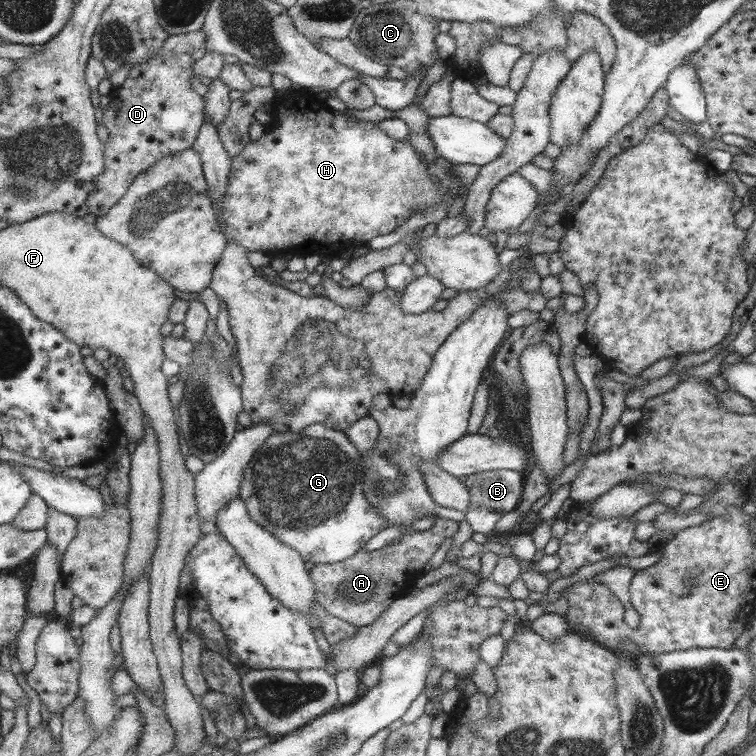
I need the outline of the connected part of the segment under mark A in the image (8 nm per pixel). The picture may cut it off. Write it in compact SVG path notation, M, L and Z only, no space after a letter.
M435 516L434 524L431 528L424 531L413 531L406 533L399 541L386 545L383 548L374 551L360 549L354 556L334 564L318 564L310 570L311 581L315 588L315 600L323 606L324 610L352 624L352 626L363 627L370 626L383 612L391 606L395 600L402 599L413 588L415 588L415 580L424 574L422 568L426 566L426 562L440 550L440 545L446 538L450 538L456 534L459 523L451 520Z

